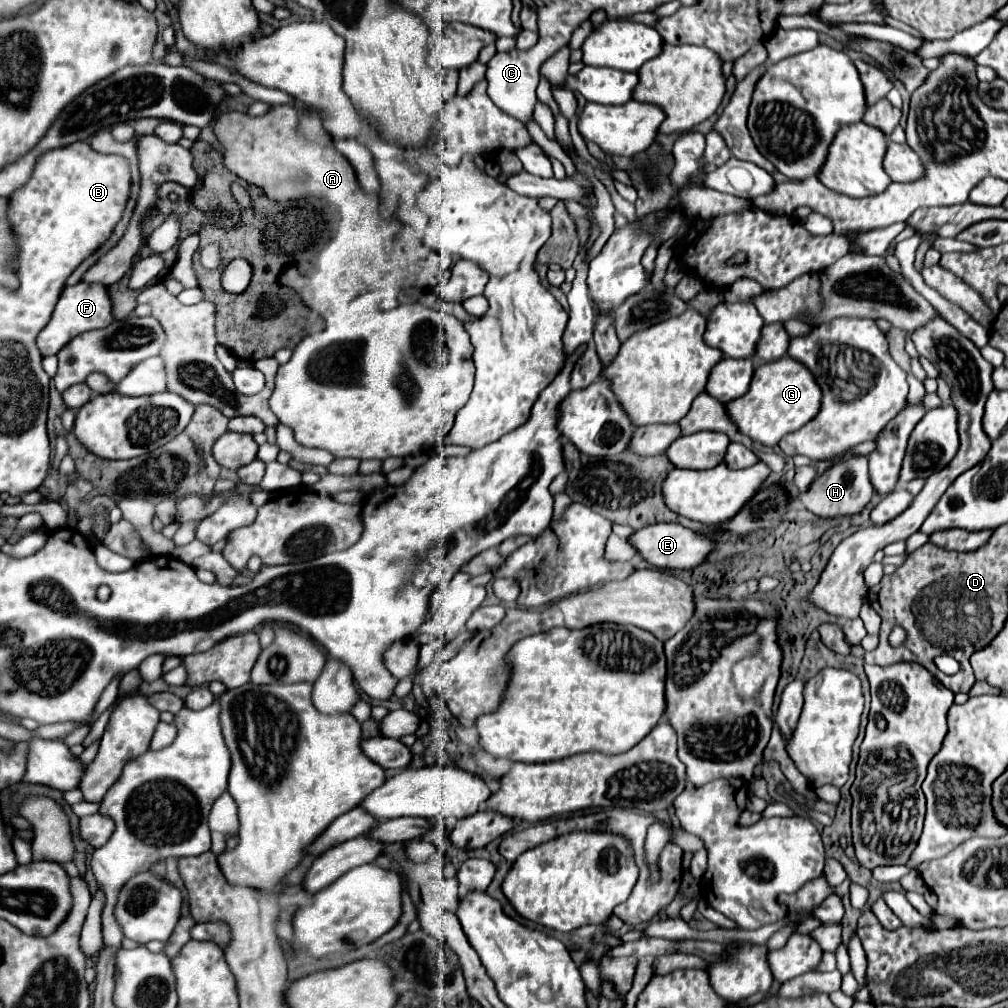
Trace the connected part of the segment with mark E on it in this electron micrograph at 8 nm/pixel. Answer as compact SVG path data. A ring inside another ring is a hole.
M655 523L655 525L643 527L629 541L637 547L637 551L641 553L643 559L647 559L649 563L653 563L661 569L693 569L693 567L699 567L701 563L707 561L709 553L715 551L715 547L717 547L711 537L697 533L697 531L691 531L691 529L677 525L677 523Z

